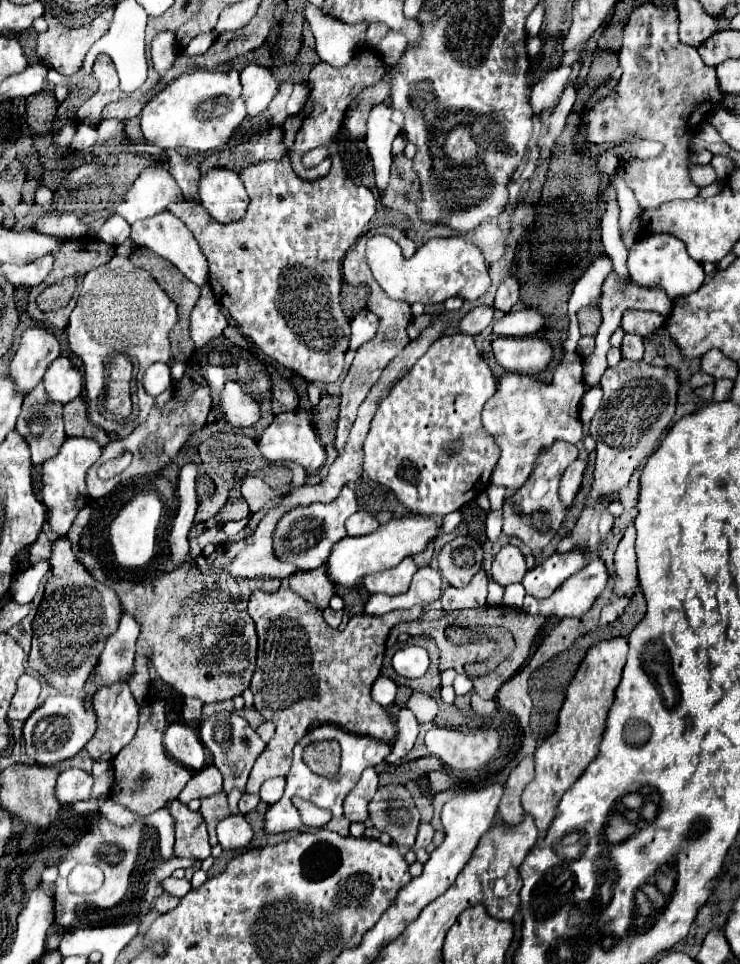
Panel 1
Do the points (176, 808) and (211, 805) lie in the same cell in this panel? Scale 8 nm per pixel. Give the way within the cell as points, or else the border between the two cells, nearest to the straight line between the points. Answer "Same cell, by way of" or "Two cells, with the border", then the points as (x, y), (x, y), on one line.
Two cells, with the border (199, 811), (200, 814), (202, 814), (202, 816), (204, 817), (204, 820), (206, 821), (207, 831), (209, 834), (209, 843), (211, 844), (211, 847)

